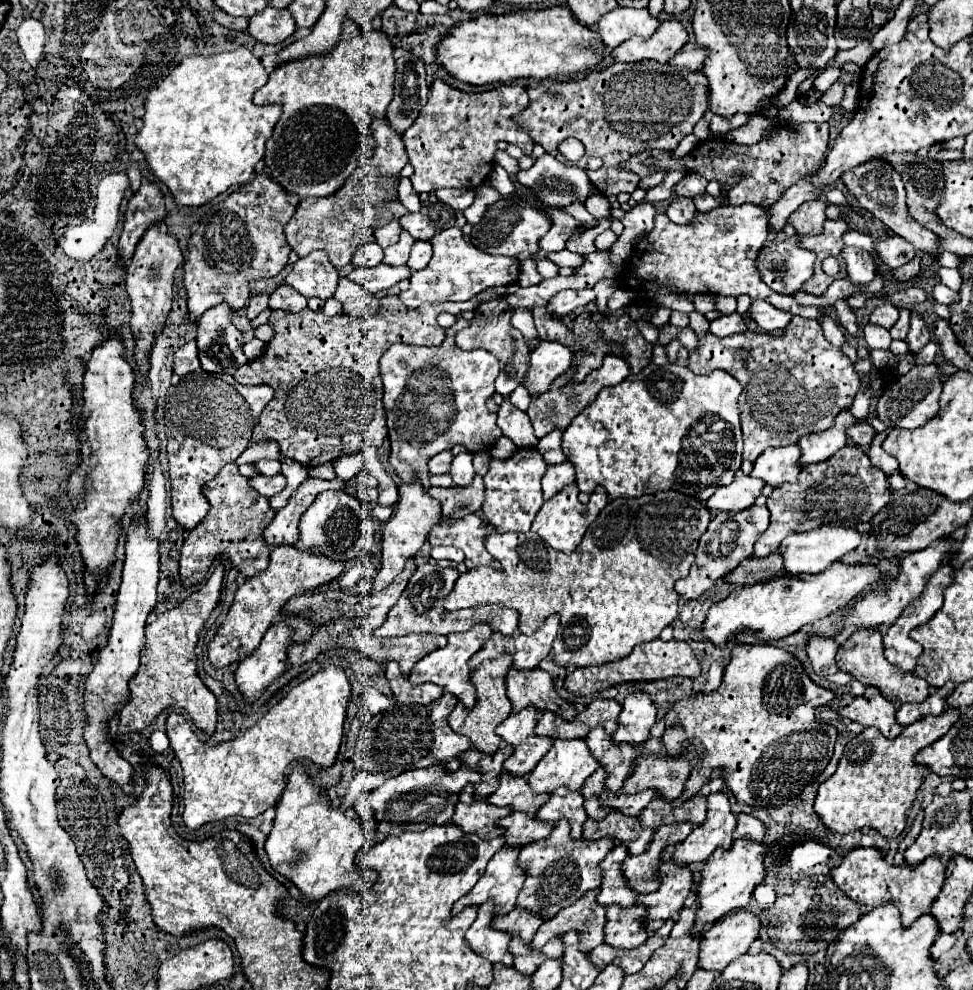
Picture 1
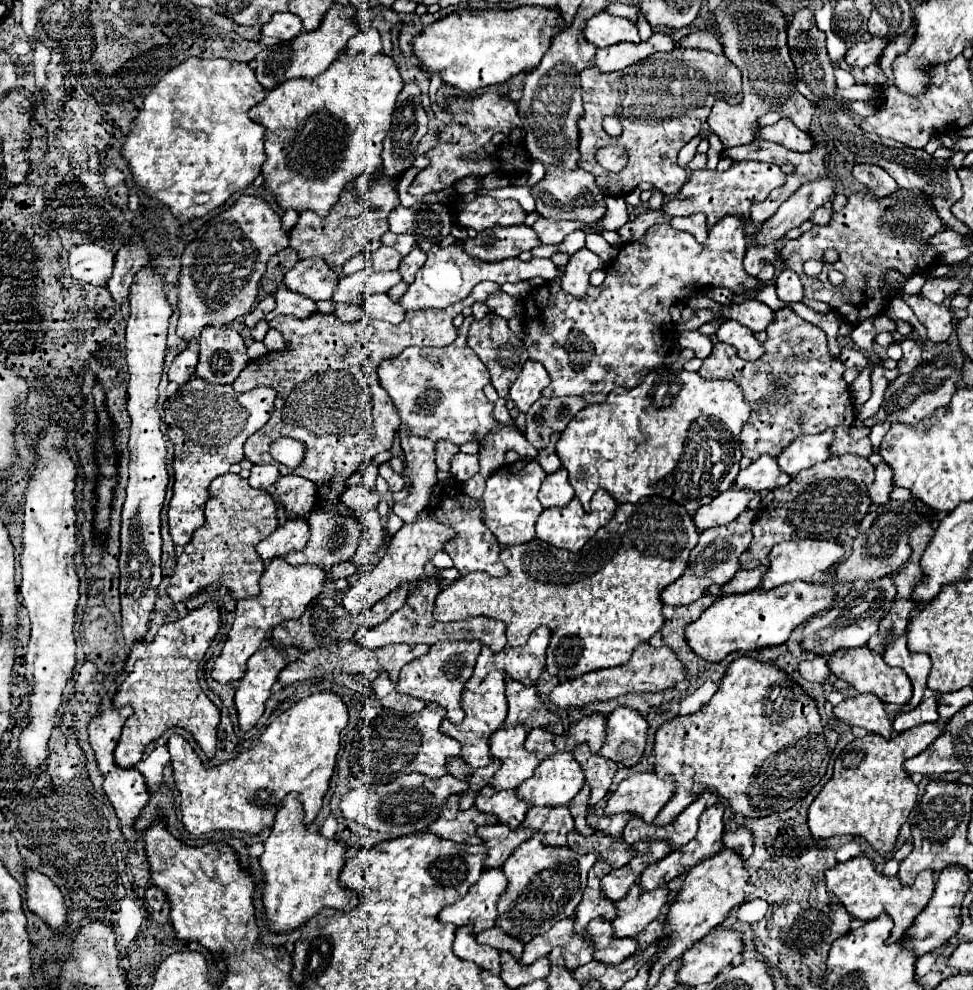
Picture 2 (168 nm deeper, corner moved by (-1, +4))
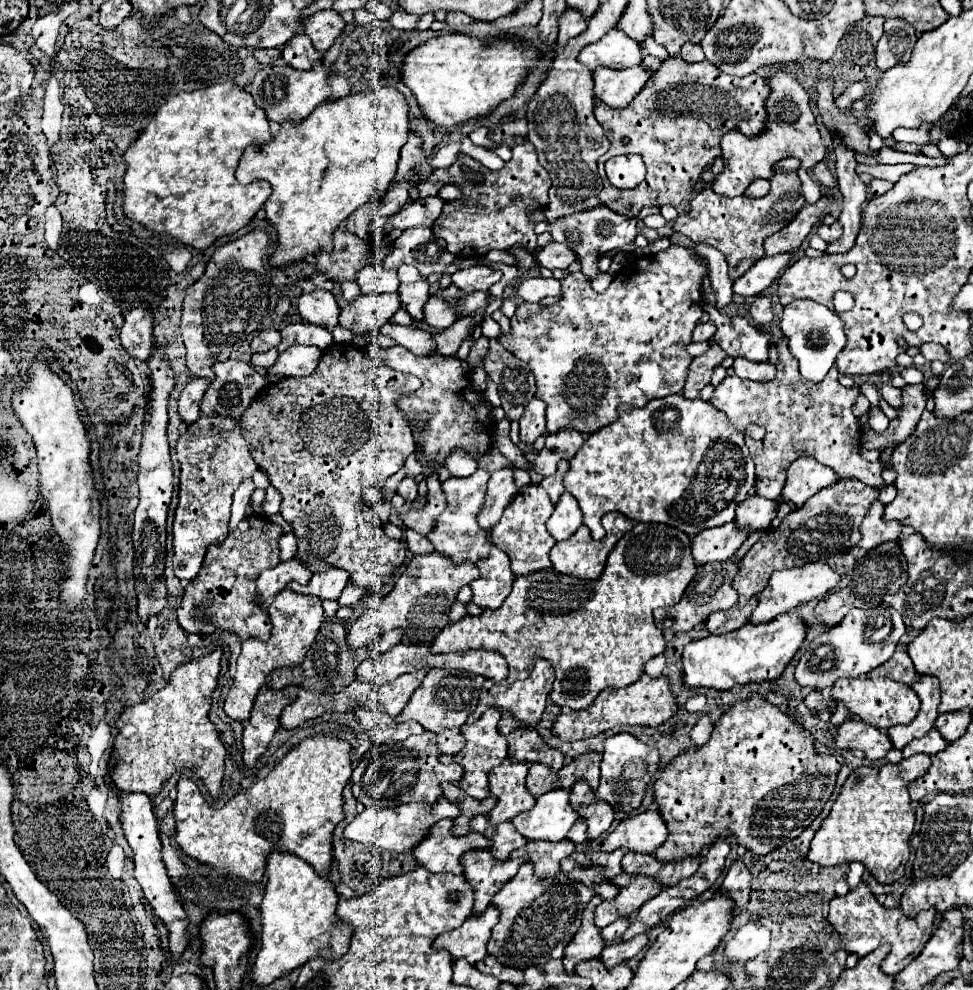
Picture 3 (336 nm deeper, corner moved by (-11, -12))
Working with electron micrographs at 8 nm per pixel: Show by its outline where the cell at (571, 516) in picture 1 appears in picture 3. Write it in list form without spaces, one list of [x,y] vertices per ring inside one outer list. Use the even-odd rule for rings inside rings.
[[[609,512],[603,516],[605,538],[601,540],[593,540],[587,528],[581,526],[571,538],[557,542],[551,550],[553,570],[567,574],[567,576],[581,578],[581,580],[599,578],[605,568],[607,554],[623,536],[623,532],[615,526],[617,516],[619,512]]]

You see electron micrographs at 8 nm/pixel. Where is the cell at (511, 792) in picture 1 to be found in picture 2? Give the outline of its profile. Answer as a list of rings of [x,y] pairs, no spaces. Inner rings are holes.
[[[489,784],[481,788],[481,792],[475,800],[475,806],[483,808],[483,812],[495,814],[499,818],[499,822],[509,824],[511,828],[521,826],[527,810],[531,808],[531,804],[527,804],[527,800],[519,800],[515,796],[515,790],[495,790]]]

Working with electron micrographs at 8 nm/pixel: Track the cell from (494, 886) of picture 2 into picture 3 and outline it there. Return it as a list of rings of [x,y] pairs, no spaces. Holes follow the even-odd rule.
[[[491,906],[481,916],[471,916],[465,920],[463,926],[437,936],[433,948],[445,948],[451,952],[453,960],[465,958],[469,964],[475,964],[487,956],[487,940],[497,920],[499,912]]]

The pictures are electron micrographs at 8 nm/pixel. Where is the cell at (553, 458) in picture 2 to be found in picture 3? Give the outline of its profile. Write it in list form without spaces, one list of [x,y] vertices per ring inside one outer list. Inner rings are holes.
[[[561,460],[557,472],[555,472],[553,476],[541,480],[541,486],[545,488],[545,492],[549,494],[549,498],[551,498],[553,504],[557,504],[557,500],[559,500],[561,494],[565,492],[565,488],[563,488],[563,476],[567,474],[567,470],[569,470],[569,462],[567,462],[567,460]]]

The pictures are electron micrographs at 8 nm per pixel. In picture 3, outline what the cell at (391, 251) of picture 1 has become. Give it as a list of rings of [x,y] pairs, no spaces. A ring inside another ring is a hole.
[[[367,264],[357,272],[355,280],[361,288],[361,294],[377,294],[377,292],[397,292],[399,278],[397,270],[383,270],[379,266]]]

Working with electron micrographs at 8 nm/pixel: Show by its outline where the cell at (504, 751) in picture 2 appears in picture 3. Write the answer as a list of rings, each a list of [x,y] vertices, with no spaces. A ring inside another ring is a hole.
[[[505,760],[501,766],[489,772],[489,790],[497,798],[495,808],[489,812],[489,824],[501,824],[513,820],[521,812],[533,808],[535,798],[525,788],[529,766],[523,762]]]

